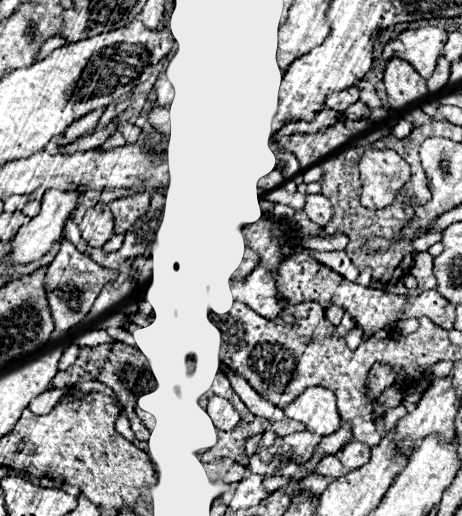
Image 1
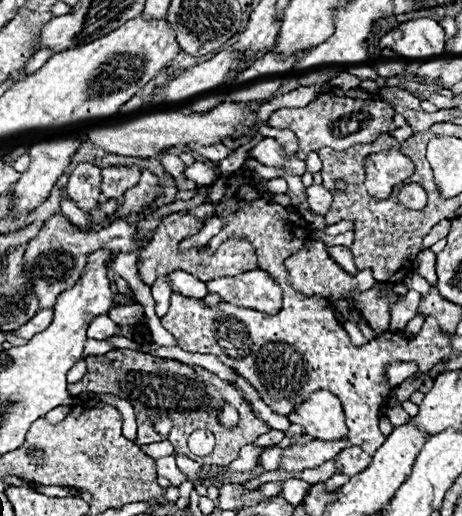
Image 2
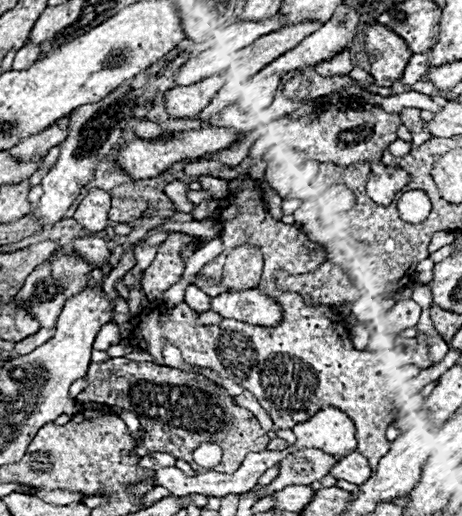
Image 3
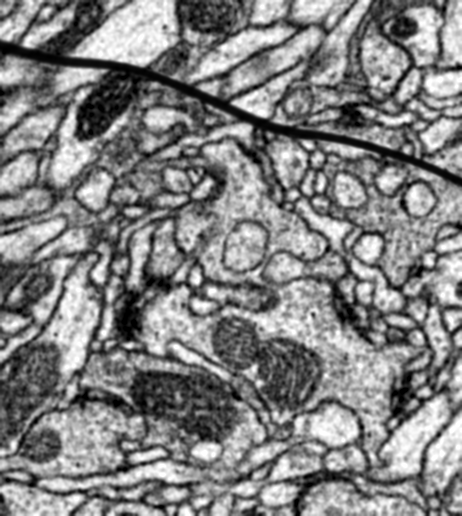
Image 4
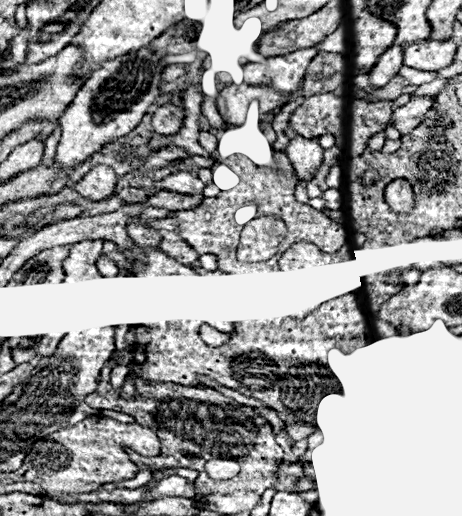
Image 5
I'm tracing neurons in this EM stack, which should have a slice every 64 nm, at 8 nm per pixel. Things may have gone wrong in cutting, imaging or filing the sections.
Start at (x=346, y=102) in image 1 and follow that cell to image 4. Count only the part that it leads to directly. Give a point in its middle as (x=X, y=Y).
(x=330, y=71)

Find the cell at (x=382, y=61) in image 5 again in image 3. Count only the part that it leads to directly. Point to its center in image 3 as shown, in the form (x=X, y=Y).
(x=418, y=65)

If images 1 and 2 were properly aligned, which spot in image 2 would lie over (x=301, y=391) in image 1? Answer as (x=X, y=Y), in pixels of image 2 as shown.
(x=305, y=393)

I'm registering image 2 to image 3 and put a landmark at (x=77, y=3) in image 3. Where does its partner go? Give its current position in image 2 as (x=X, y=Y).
(x=77, y=13)

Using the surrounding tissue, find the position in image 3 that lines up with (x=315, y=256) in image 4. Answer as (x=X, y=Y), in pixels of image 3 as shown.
(x=316, y=268)

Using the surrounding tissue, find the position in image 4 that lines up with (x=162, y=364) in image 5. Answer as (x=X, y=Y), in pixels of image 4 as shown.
(x=149, y=337)

